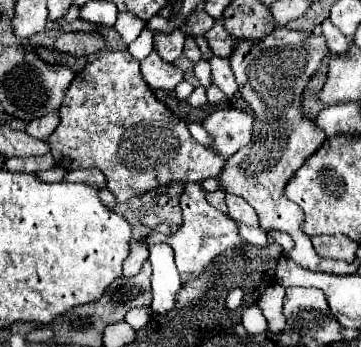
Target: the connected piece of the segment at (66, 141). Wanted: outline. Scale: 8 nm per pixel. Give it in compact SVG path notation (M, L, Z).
M103 51L95 61L87 63L65 91L59 115L61 123L47 139L57 167L65 171L97 167L105 175L107 187L115 195L115 201L127 201L133 195L141 195L143 191L151 191L165 183L187 183L203 181L207 177L219 177L227 161L223 157L217 157L217 153L203 149L191 137L187 123L177 119L163 103L155 99L153 91L141 77L139 61L133 59L129 51Z

